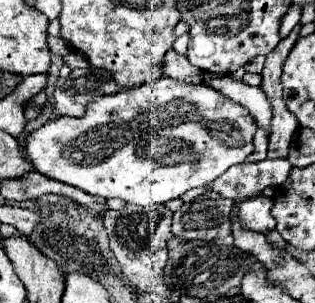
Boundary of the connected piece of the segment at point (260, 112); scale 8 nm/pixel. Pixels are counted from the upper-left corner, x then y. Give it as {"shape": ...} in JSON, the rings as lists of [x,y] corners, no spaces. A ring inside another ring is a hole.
{"shape":[[[214,76],[214,78],[206,78],[204,82],[216,90],[220,90],[224,96],[232,98],[234,102],[246,106],[252,112],[252,116],[256,118],[258,126],[264,128],[266,134],[270,136],[272,108],[266,102],[266,94],[260,88],[248,86],[242,80],[234,80],[232,76]]]}

